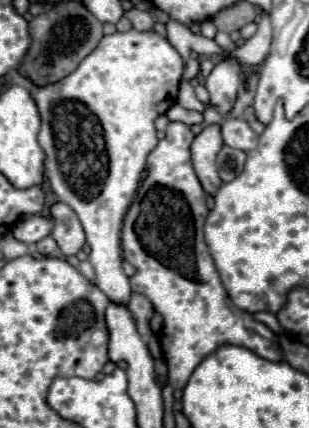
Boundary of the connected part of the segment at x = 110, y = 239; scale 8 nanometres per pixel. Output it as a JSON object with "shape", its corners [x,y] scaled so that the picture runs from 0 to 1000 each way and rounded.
{"shape":[[[427,65],[414,75],[337,84],[304,121],[259,145],[246,168],[220,173],[207,187],[149,201],[104,201],[104,229],[136,276],[123,332],[149,360],[142,407],[194,472],[220,477],[246,495],[278,542],[278,565],[298,579],[285,607],[311,631],[311,668],[350,692],[350,701],[382,710],[414,710],[427,682],[414,645],[395,631],[395,514],[453,435],[472,364],[511,336],[498,280],[570,238],[589,173],[595,140],[531,84],[498,70],[447,75]]]}

